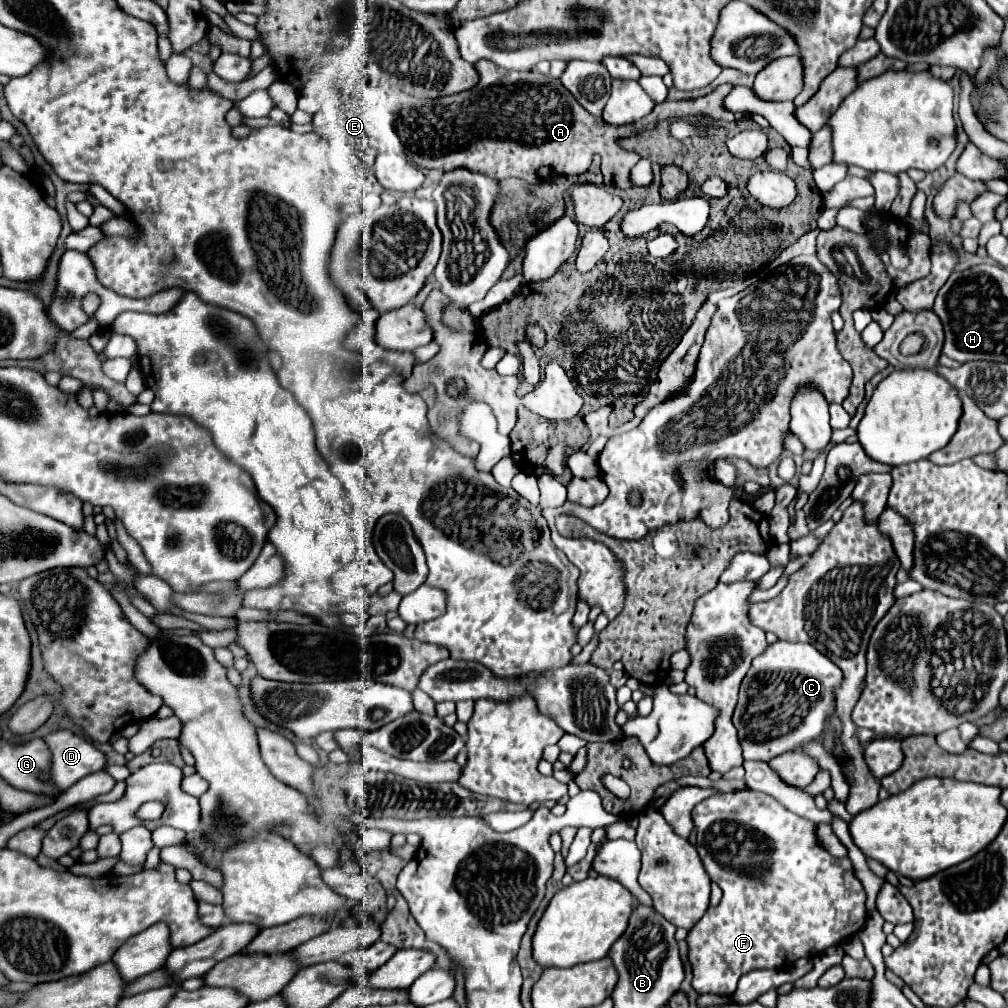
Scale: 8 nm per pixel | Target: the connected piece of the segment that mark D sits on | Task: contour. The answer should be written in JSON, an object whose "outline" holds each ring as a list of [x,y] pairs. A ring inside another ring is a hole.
{"outline":[[[57,730],[43,736],[43,740],[51,752],[51,782],[55,782],[59,794],[81,778],[105,770],[106,756],[85,736]]]}

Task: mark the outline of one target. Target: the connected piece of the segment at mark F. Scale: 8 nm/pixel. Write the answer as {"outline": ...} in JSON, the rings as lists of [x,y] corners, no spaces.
{"outline":[[[737,790],[737,792],[729,792],[729,794],[715,794],[707,800],[703,800],[701,804],[697,804],[693,808],[693,832],[689,836],[689,842],[693,844],[693,838],[695,838],[695,850],[699,852],[701,860],[703,860],[703,866],[707,870],[707,874],[711,876],[711,880],[723,890],[723,898],[717,906],[711,906],[705,916],[687,932],[687,946],[689,946],[689,962],[691,962],[691,970],[693,970],[693,980],[691,980],[691,986],[697,994],[733,994],[735,988],[737,988],[737,980],[751,972],[751,970],[757,970],[757,968],[783,968],[787,964],[793,964],[797,962],[799,958],[811,958],[831,946],[837,946],[841,944],[841,940],[853,936],[855,932],[859,932],[865,924],[865,890],[861,886],[861,882],[857,880],[855,872],[853,872],[853,866],[851,866],[851,860],[845,860],[845,858],[835,858],[831,856],[825,848],[819,846],[817,842],[817,828],[813,826],[813,822],[789,812],[783,804],[779,804],[777,800],[773,800],[771,796],[763,794],[763,792],[755,792],[755,790]]]}

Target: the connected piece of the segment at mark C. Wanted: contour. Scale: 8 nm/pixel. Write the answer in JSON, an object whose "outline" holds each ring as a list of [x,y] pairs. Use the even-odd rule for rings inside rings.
{"outline":[[[777,640],[757,656],[741,682],[733,712],[745,760],[765,760],[793,750],[821,734],[825,718],[835,712],[833,688],[841,684],[841,670],[811,644]]]}

